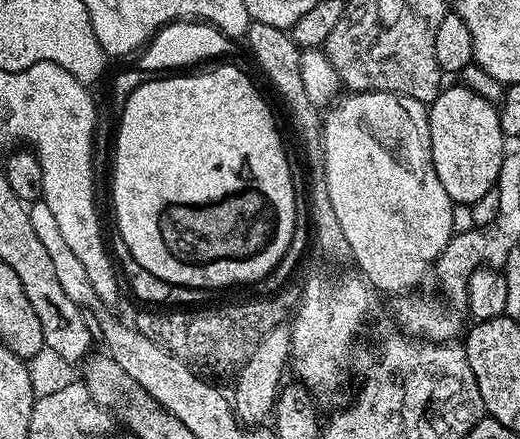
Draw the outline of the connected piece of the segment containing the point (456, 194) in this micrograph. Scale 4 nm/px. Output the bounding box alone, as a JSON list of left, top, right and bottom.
[429,85,504,205]

